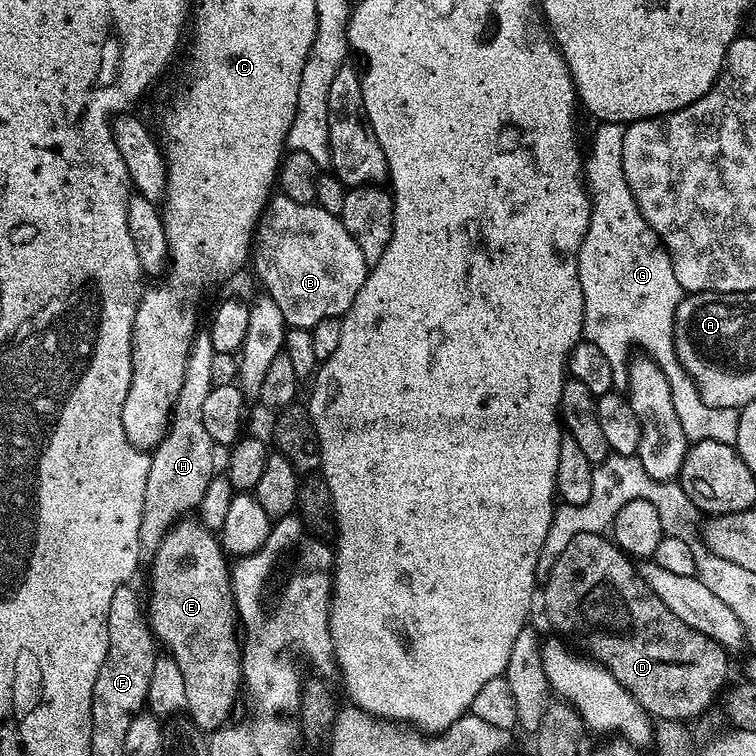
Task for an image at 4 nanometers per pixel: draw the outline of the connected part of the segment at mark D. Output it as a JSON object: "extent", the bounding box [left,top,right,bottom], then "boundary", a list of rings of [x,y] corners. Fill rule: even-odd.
{"extent":[542,533,729,722],"boundary":[[[580,533],[570,539],[566,550],[558,556],[543,581],[542,596],[543,592],[544,612],[556,631],[553,633],[567,638],[585,657],[595,660],[614,674],[616,681],[649,717],[656,719],[657,716],[663,722],[688,722],[688,719],[702,715],[711,704],[713,707],[714,697],[721,691],[728,676],[729,653],[723,645],[691,629],[668,610],[640,577],[637,565],[607,535]]]}

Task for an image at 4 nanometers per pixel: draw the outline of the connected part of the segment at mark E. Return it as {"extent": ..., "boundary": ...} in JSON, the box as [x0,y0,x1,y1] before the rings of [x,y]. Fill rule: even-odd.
{"extent":[146,518,242,734],"boundary":[[[184,518],[164,537],[162,554],[153,560],[156,561],[152,564],[152,598],[146,602],[147,607],[150,606],[146,616],[153,637],[161,645],[168,646],[167,651],[174,662],[178,662],[178,670],[182,670],[186,682],[187,715],[201,732],[211,734],[229,723],[228,715],[236,704],[236,695],[242,692],[242,644],[238,639],[236,595],[232,592],[229,557],[211,529],[205,528],[199,519]]]}

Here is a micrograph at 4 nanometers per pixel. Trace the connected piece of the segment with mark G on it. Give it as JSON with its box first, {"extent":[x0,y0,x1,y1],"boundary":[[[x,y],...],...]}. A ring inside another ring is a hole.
{"extent":[578,124,738,445],"boundary":[[[605,124],[595,125],[596,133],[592,136],[592,149],[587,150],[582,160],[582,179],[591,201],[589,226],[584,235],[584,241],[578,254],[578,278],[582,282],[582,302],[584,303],[583,339],[590,341],[602,354],[606,354],[606,362],[610,362],[613,385],[620,386],[628,378],[628,361],[630,359],[630,344],[638,344],[647,355],[659,364],[670,382],[673,392],[674,410],[678,420],[682,422],[689,441],[713,440],[723,444],[735,445],[738,434],[737,409],[714,409],[706,406],[699,397],[696,384],[684,373],[684,367],[676,357],[676,347],[672,330],[674,314],[682,299],[682,290],[678,286],[678,278],[674,278],[674,266],[664,246],[660,235],[646,222],[644,215],[638,210],[638,202],[634,202],[634,194],[626,182],[626,174],[622,170],[622,138],[625,125]]]}

